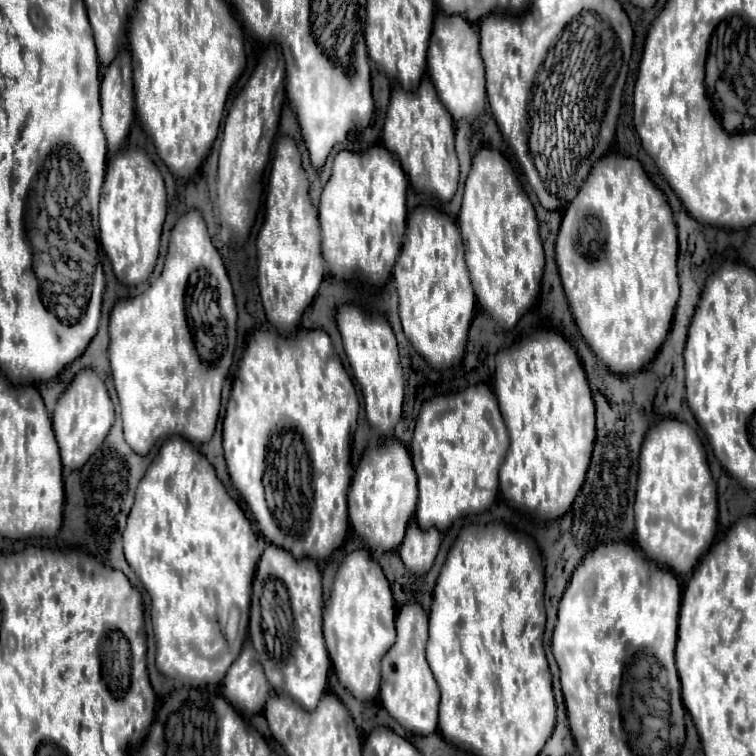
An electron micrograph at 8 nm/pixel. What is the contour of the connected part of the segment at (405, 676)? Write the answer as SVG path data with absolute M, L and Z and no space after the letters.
M417 602L403 604L395 618L397 640L381 660L381 692L379 692L381 704L405 730L417 734L431 734L437 730L439 686L425 658L427 620L429 616L421 604Z

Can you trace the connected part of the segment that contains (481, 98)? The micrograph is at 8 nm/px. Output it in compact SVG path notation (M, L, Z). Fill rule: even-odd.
M437 12L433 34L429 40L427 70L437 88L441 102L451 112L455 122L463 118L473 120L483 114L487 102L485 70L483 70L483 60L479 56L479 36L471 22L465 22L465 18L457 18L457 14Z

